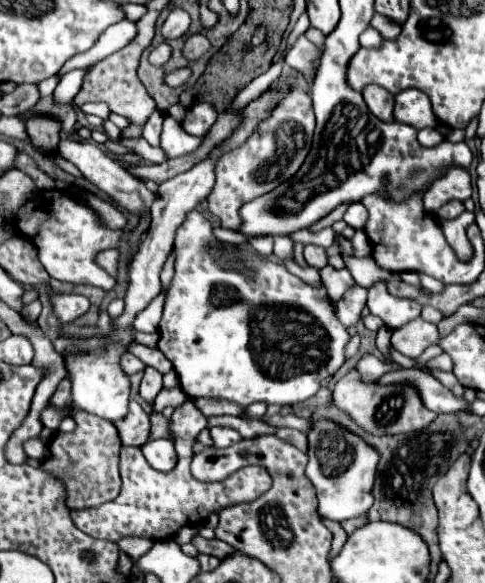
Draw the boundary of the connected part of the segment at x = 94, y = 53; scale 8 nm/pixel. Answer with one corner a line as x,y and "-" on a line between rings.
125,19
125,21
119,21
119,23
111,25
111,27
107,27
107,29
99,35
97,43
95,43
91,49
87,49
85,53
79,53
79,55
71,57
71,59
63,65
63,69
59,71
59,75
65,75
65,73
71,71
71,69
87,67
87,63
99,63
101,59
109,57
111,53
123,49
135,35
137,35
137,27
135,27
133,21
127,21
127,19

